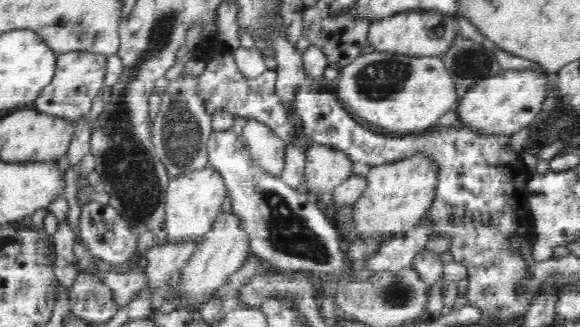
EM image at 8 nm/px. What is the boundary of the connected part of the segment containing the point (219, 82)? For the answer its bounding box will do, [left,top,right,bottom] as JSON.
[193,35,291,141]

